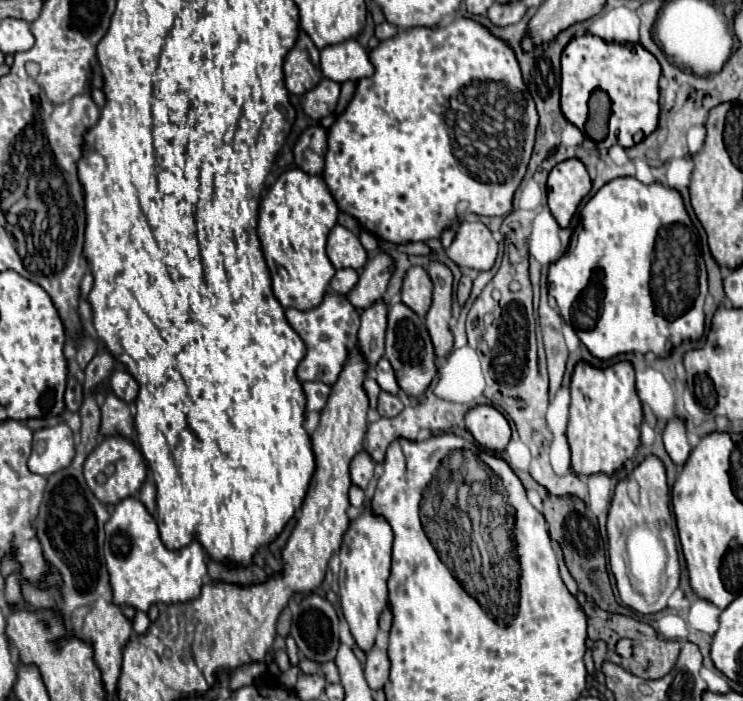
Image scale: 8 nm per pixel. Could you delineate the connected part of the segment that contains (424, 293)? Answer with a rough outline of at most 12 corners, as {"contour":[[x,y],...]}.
{"contour":[[412,266],[402,282],[402,304],[426,316],[432,282],[422,266]]}

